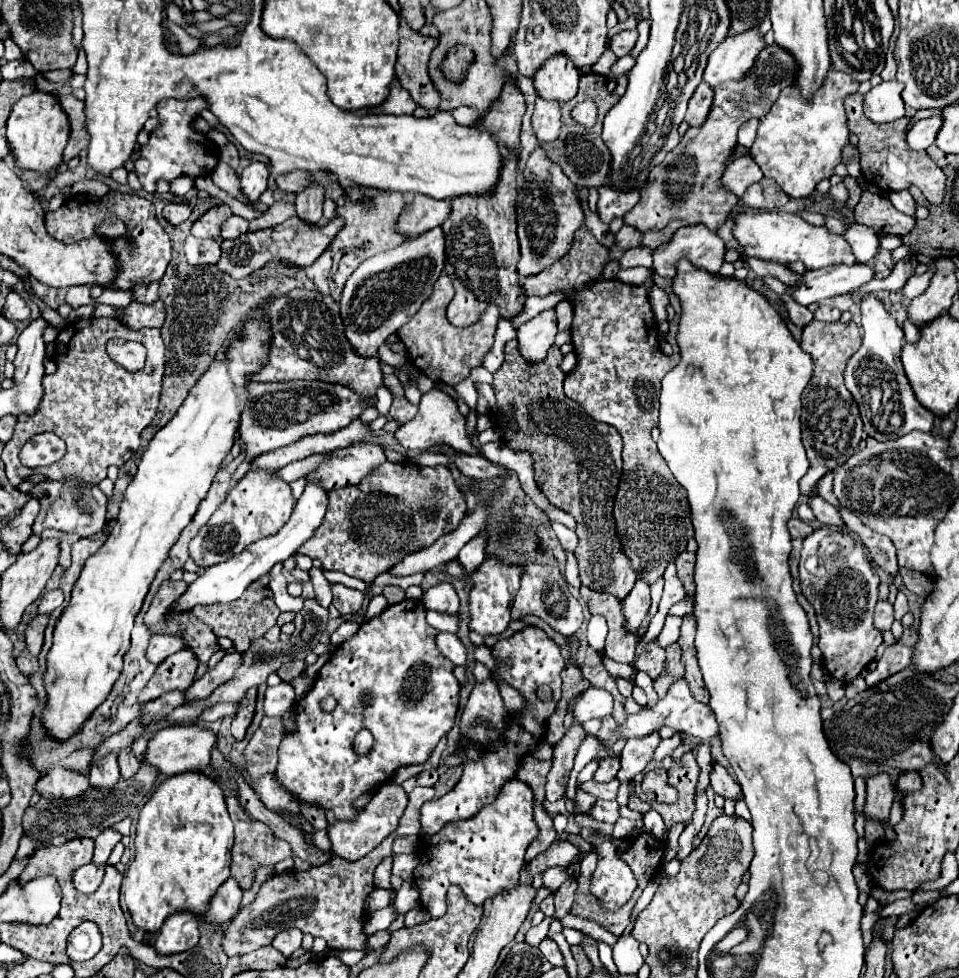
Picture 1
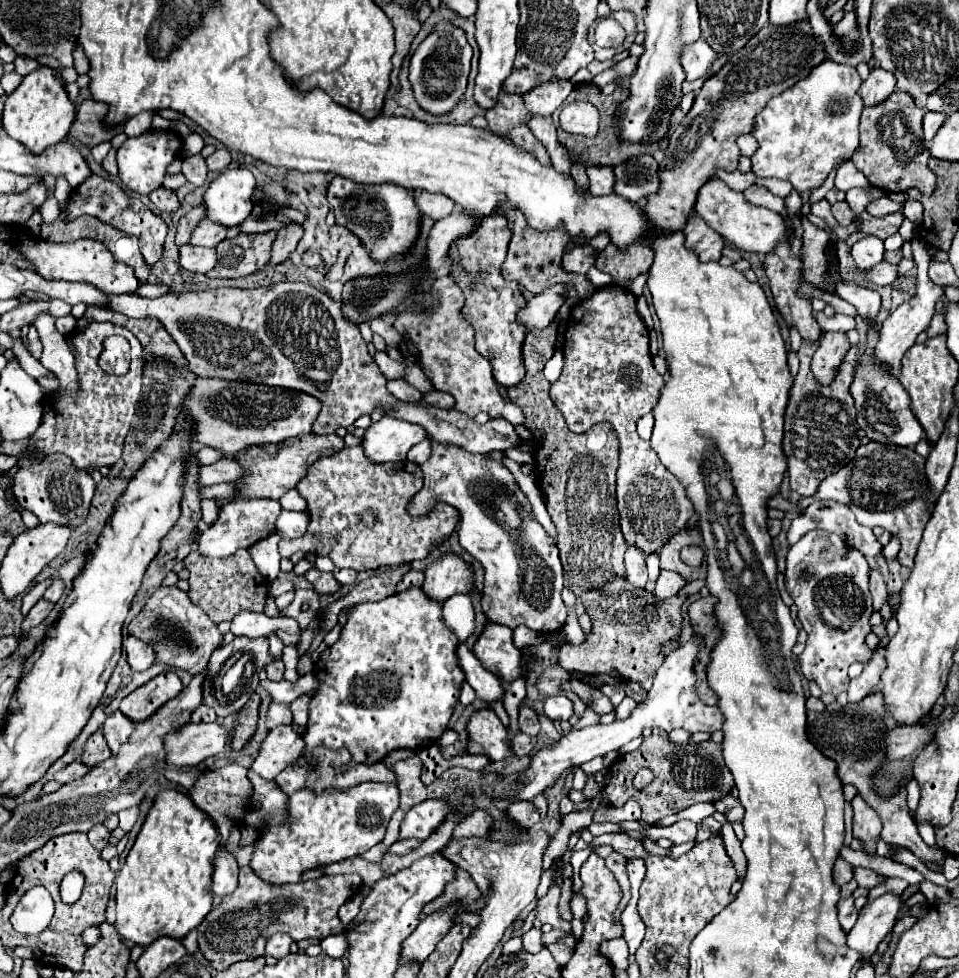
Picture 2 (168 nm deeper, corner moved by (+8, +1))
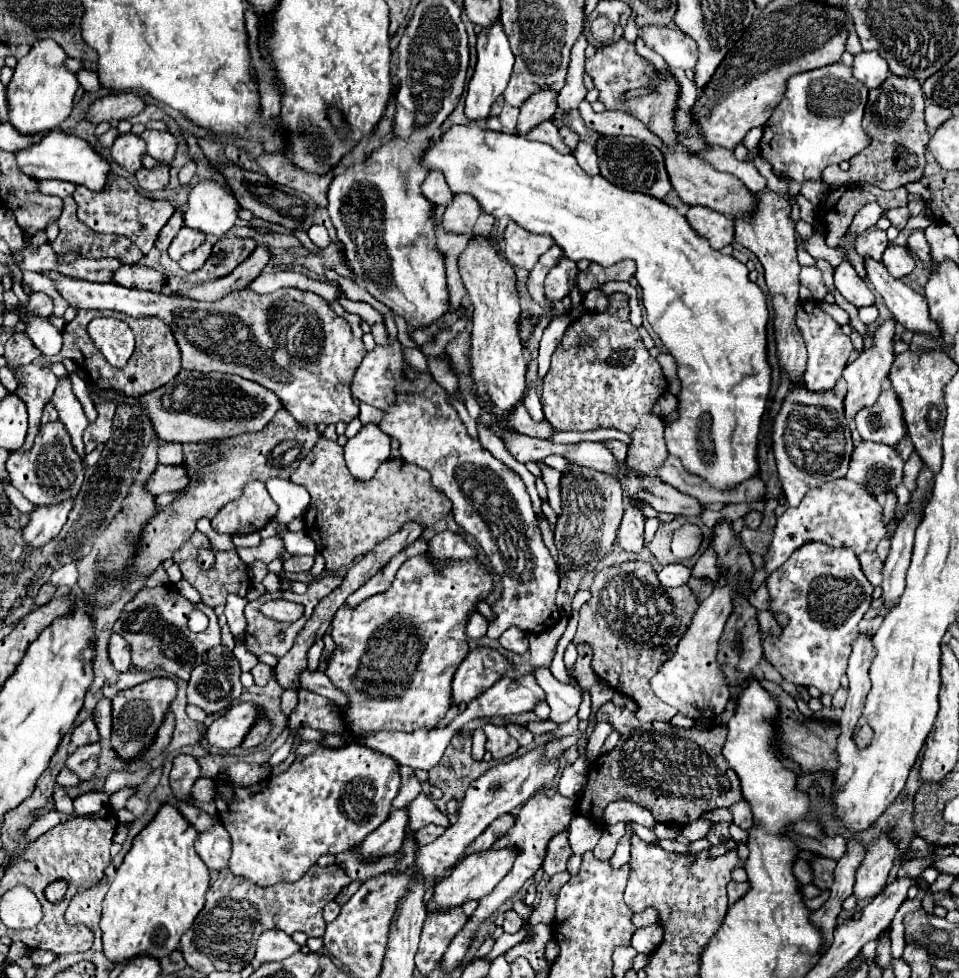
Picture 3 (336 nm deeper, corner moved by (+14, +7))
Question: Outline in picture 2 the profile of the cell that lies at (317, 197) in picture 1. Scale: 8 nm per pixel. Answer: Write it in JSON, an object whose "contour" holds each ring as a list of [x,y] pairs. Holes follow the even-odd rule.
{"contour":[[[288,224],[288,226],[284,226],[276,234],[276,240],[272,244],[272,254],[270,254],[268,266],[276,266],[276,264],[284,262],[290,256],[290,252],[296,248],[296,244],[302,238],[302,234],[304,234],[304,228],[300,224]]]}

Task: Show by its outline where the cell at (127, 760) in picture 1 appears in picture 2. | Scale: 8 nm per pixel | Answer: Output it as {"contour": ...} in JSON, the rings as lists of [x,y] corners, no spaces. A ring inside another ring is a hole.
{"contour":[[[118,710],[118,714],[110,714],[110,718],[106,718],[102,732],[104,732],[104,738],[106,738],[112,754],[118,754],[120,744],[126,742],[126,738],[130,736],[130,732],[134,728],[136,728],[134,722],[130,722],[126,716],[122,716],[120,710]]]}

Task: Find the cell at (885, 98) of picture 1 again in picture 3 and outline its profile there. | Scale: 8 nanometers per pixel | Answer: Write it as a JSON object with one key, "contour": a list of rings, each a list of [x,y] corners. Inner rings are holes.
{"contour":[[[874,50],[858,54],[854,58],[854,66],[852,68],[854,68],[856,80],[860,80],[868,90],[880,86],[888,78],[888,74],[890,74],[886,60],[878,52],[874,52]]]}

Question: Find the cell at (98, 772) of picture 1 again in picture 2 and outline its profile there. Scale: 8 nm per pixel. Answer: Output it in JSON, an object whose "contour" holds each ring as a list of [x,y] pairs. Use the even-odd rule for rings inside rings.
{"contour":[[[98,730],[98,732],[94,732],[94,734],[88,738],[88,742],[86,742],[86,746],[84,746],[82,762],[86,762],[88,766],[96,766],[98,762],[102,762],[102,760],[106,760],[106,758],[110,758],[110,748],[108,748],[108,744],[106,744],[106,740],[104,740],[102,730]]]}

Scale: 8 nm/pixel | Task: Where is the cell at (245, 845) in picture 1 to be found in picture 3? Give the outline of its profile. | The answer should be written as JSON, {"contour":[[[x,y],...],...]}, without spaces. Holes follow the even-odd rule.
{"contour":[[[176,756],[170,772],[170,788],[180,802],[192,804],[192,786],[200,778],[202,768],[194,756]]]}

